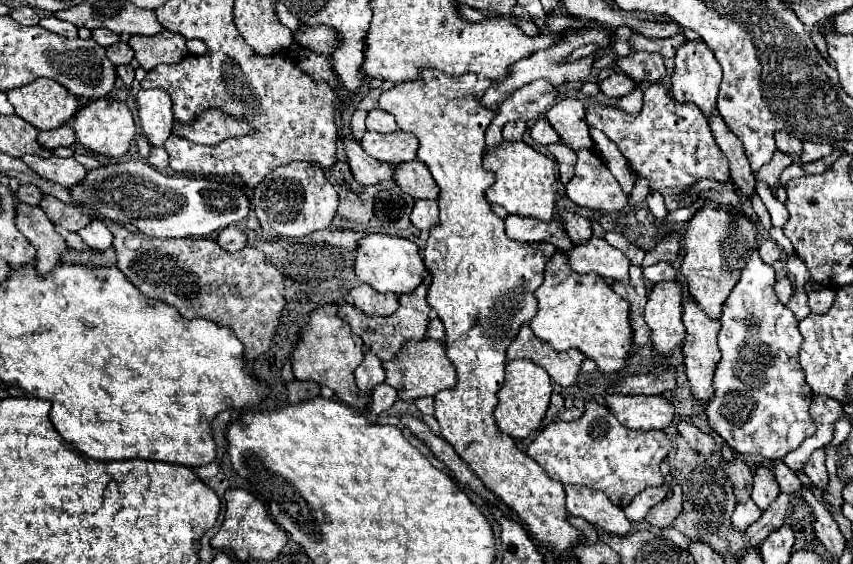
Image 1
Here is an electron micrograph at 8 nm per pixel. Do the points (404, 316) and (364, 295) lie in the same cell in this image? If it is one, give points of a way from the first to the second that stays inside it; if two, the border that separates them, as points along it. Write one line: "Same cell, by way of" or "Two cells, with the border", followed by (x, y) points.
Two cells, with the border (349, 301), (356, 308), (370, 316), (388, 317), (398, 309), (399, 297)

